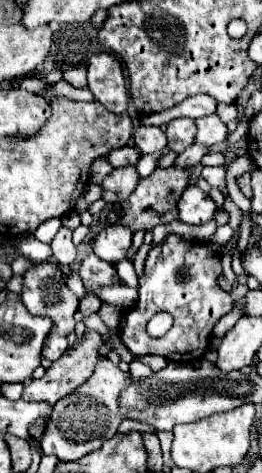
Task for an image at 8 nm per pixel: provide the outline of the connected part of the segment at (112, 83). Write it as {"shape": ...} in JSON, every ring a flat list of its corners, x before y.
{"shape":[[102,51,88,59,88,89,108,111,120,114,127,110,129,92,116,55]]}

